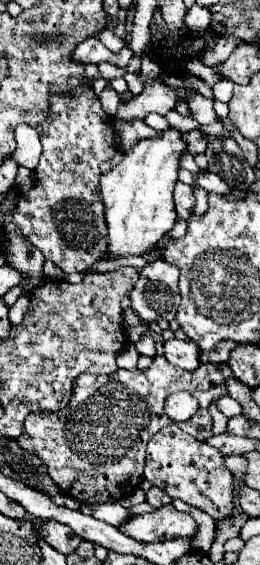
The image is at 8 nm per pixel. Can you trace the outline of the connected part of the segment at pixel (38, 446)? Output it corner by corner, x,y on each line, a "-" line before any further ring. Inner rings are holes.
157,356
147,370
117,370
115,374
95,376
81,374
73,384
73,398
65,410
57,414
29,414
25,430
17,444
31,454
41,456
53,482
61,486
65,496
81,504
105,504
129,498
143,480
147,442
171,420
163,412
165,398
171,392
187,390
199,398
199,410
189,422
181,422
183,430
193,428
197,440
207,440
211,432
209,406
227,396
225,378
231,378
227,364
201,364
197,370
177,370
163,356

